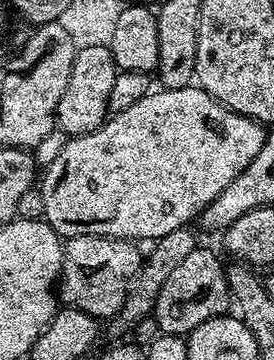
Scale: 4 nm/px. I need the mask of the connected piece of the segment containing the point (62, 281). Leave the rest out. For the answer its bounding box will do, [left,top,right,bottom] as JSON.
[56,235,144,319]

